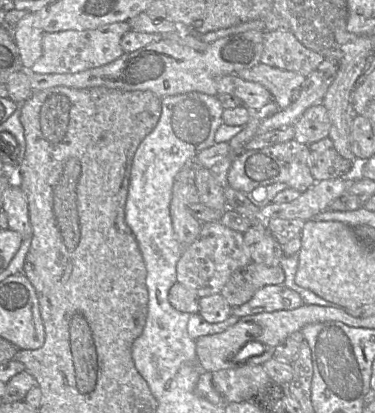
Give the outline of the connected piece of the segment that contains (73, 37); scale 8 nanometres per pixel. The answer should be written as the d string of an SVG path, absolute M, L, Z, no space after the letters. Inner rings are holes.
M123 21L96 29L44 33L43 54L31 70L39 74L74 74L109 64L123 55L121 39L130 30L129 23Z

